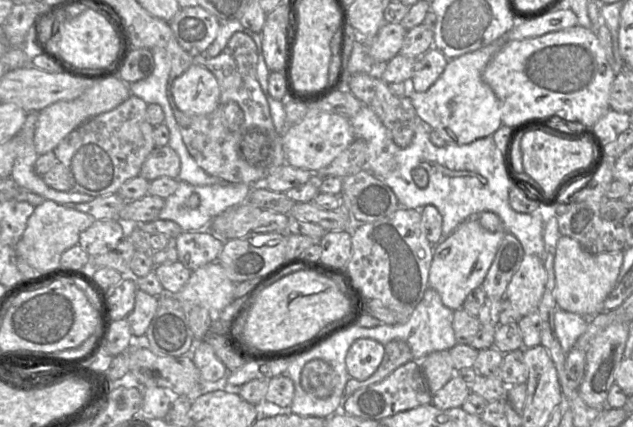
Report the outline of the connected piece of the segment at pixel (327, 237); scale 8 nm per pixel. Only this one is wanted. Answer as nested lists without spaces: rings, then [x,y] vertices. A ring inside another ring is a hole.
[[[327,231],[319,240],[321,247],[320,262],[323,267],[344,271],[351,258],[351,231]]]

